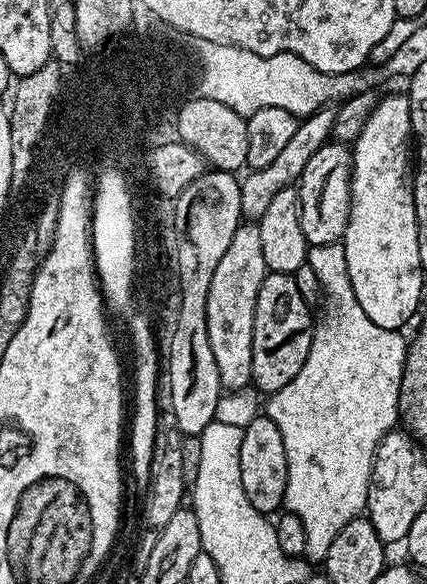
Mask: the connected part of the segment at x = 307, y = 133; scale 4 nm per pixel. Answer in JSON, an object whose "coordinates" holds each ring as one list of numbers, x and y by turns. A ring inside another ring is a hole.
{"coordinates":[[327,106,316,110,311,116,305,117,299,123,296,134,292,134,292,139,284,145,284,150,280,150,280,154,269,166,260,166,247,171,241,177,240,206,243,217,247,221,256,222,260,219,264,210,268,210,272,198,276,198,276,194,280,194,280,190,291,187,301,178,304,166,308,166,308,158,312,158,312,154,316,154,316,150,320,150,320,146,324,146,331,139,337,113,337,107]]}

